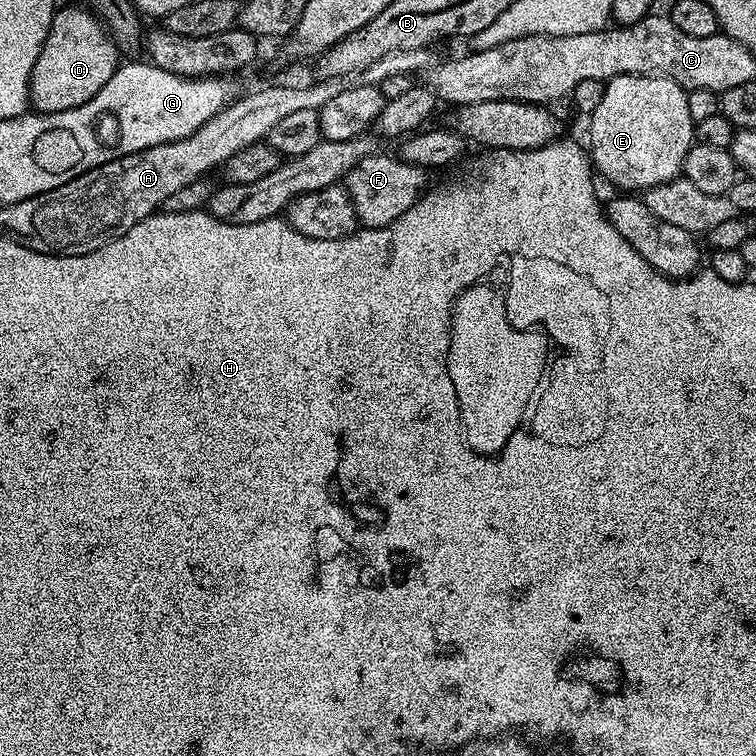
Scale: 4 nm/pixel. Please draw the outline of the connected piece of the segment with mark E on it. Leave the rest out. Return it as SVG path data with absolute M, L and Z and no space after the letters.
M616 76L604 85L602 102L590 114L587 147L595 171L628 194L643 194L648 189L677 179L683 173L684 159L694 143L694 123L687 105L688 92L673 80L661 76Z

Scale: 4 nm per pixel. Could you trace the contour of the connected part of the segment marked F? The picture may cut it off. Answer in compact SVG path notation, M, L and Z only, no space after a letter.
M373 154L362 158L347 174L342 181L343 188L348 191L352 199L352 205L356 211L356 219L365 228L381 228L390 226L410 206L414 206L420 201L421 196L426 191L424 185L425 169L414 166L410 162L392 156L380 156Z

